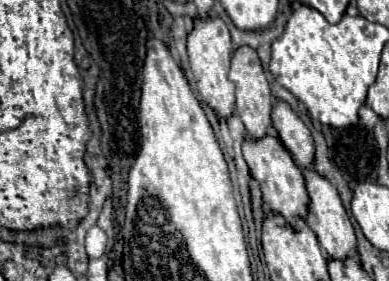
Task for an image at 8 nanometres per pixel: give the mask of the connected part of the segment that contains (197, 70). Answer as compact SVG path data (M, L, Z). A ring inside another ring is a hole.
M196 16L192 22L194 26L188 32L186 46L190 56L190 68L198 82L198 92L214 108L218 118L226 118L234 112L234 84L228 78L230 54L232 54L230 32L226 28L226 22L220 16Z

